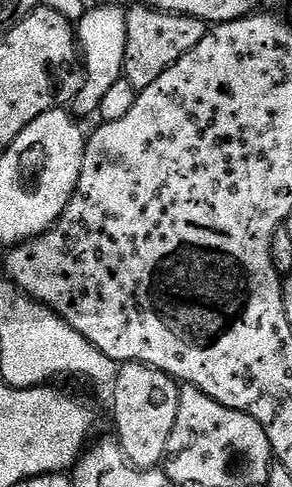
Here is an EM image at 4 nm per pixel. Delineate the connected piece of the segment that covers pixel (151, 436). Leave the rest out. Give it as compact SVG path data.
M127 361L119 364L118 377L112 386L114 392L114 425L118 428L116 440L122 446L124 455L131 465L138 469L157 469L163 464L168 447L168 439L172 439L172 427L176 427L176 411L180 411L180 385L151 365L139 361Z

